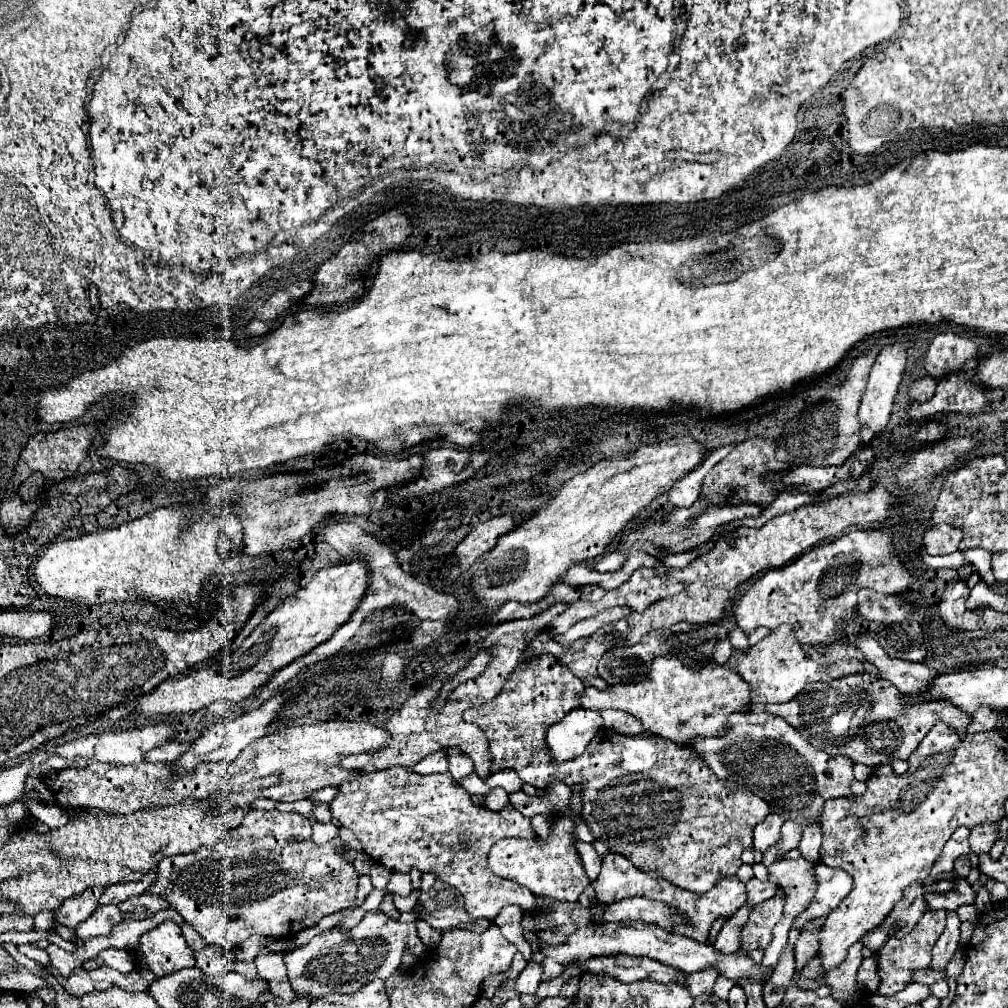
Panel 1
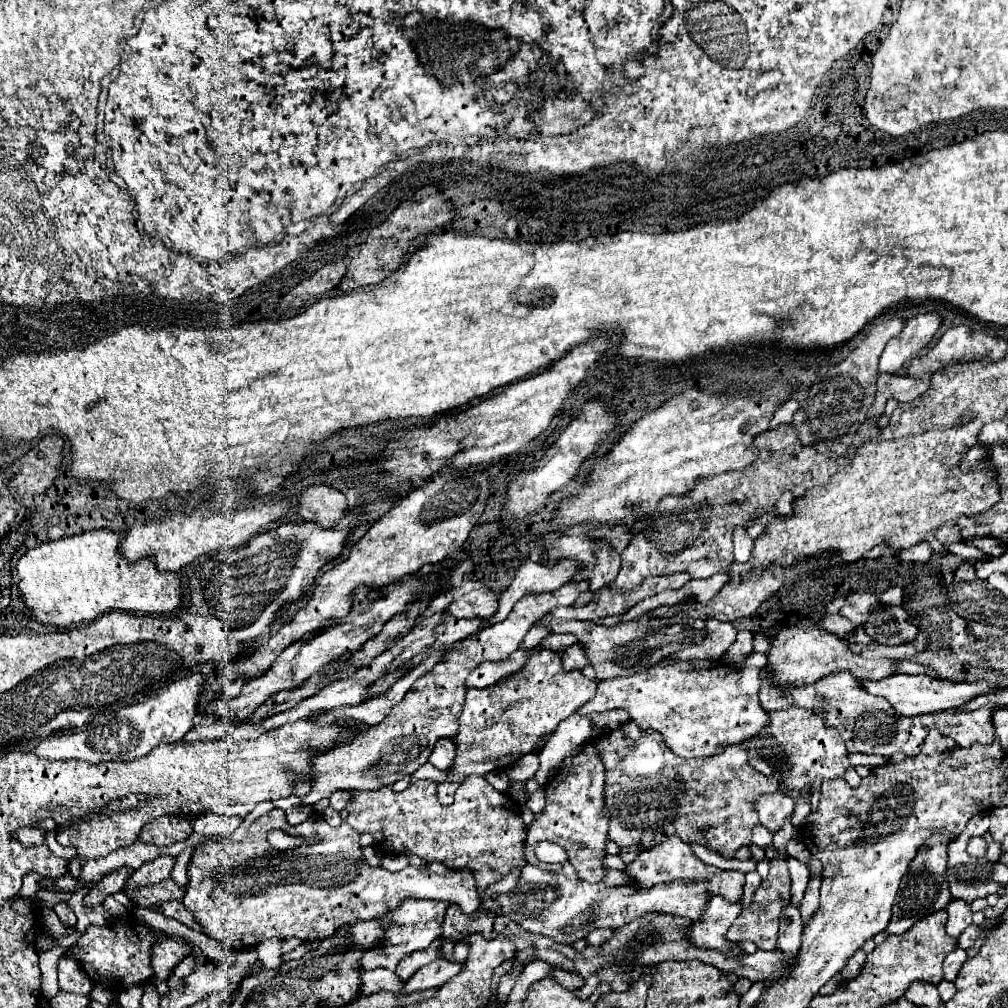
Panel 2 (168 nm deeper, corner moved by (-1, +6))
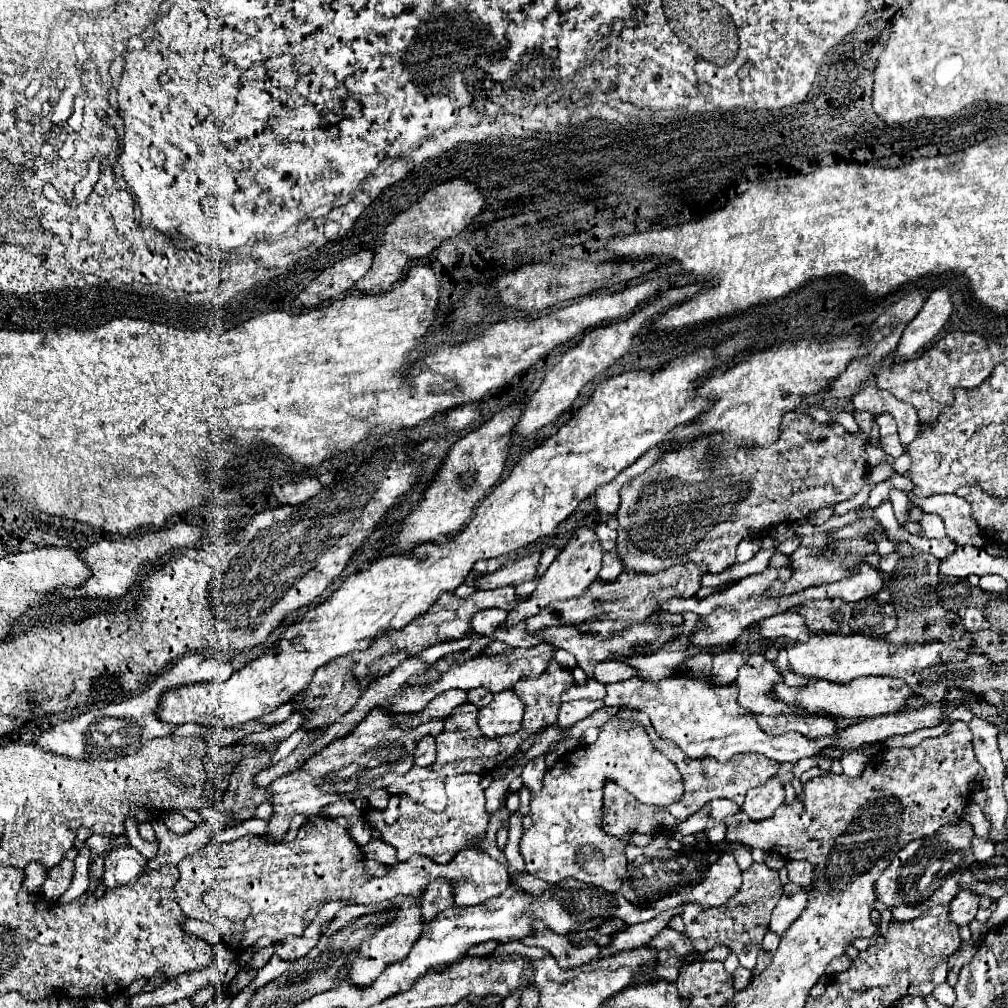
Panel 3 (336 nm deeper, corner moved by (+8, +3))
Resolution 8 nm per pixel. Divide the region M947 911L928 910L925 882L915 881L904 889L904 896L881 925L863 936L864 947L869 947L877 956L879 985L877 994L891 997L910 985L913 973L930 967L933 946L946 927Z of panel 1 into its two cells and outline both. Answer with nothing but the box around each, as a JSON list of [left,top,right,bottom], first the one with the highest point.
[[863,881,927,953],[876,910,947,997]]

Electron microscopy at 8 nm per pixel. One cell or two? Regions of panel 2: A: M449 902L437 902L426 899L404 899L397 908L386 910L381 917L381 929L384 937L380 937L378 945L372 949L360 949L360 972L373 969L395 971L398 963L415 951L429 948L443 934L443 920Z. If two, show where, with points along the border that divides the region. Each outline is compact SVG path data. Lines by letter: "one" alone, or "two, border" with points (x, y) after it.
A: one

